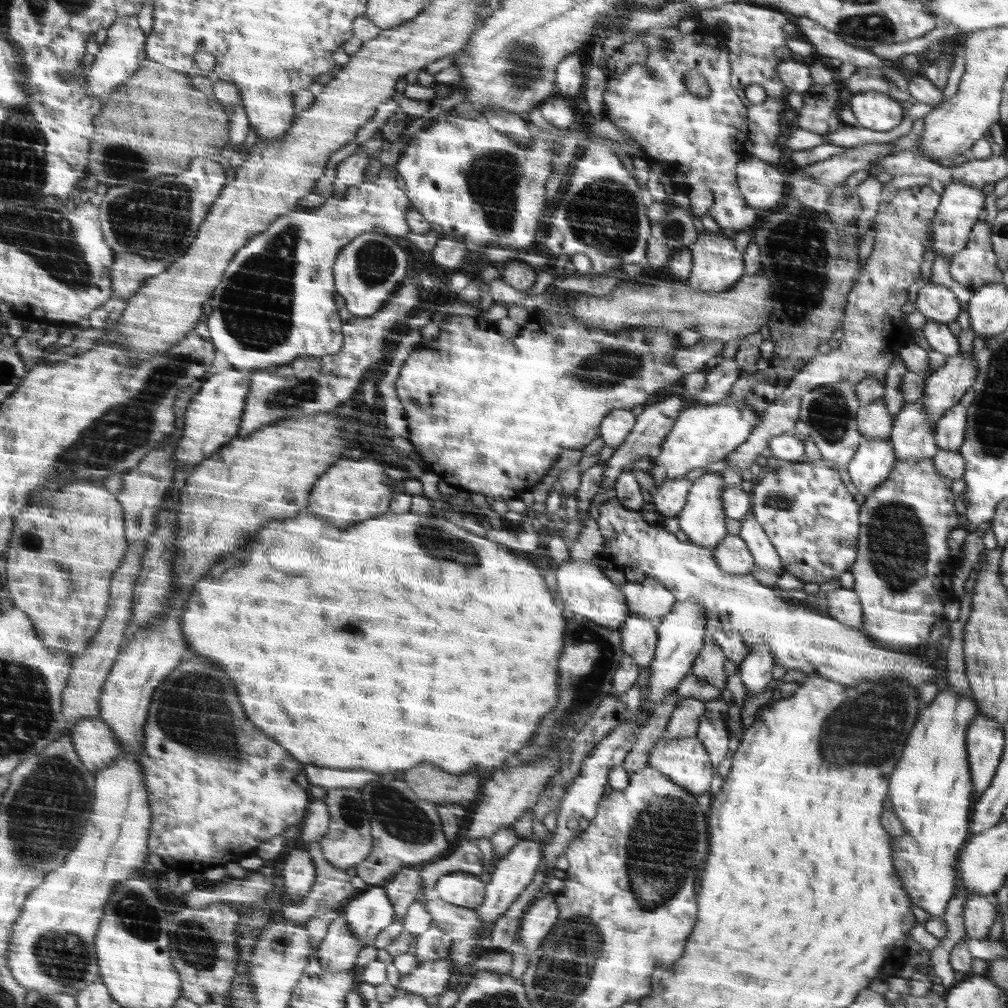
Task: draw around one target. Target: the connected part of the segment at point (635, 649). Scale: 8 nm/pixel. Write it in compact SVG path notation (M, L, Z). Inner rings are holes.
M632 615L619 630L622 636L622 653L630 655L640 668L649 665L657 653L660 637L654 623Z

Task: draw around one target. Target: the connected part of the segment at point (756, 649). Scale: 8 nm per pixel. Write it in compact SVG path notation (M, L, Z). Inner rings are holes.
M754 645L746 660L739 664L740 678L747 688L747 692L759 692L762 694L772 684L772 649L770 645Z

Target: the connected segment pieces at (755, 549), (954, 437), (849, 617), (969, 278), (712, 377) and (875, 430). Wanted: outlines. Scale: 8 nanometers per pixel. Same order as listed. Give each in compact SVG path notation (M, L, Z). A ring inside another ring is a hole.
M756 518L743 520L740 535L748 544L749 551L756 559L756 568L762 570L775 570L776 573L783 573L781 555L777 553L773 541L765 533L764 527Z
M957 404L935 424L937 447L959 450L964 440L967 407Z
M839 587L827 592L827 594L828 615L844 626L862 630L863 611L858 595L854 593L854 590Z
M978 221L970 231L968 243L961 252L957 252L955 256L950 258L950 274L951 277L962 284L964 288L968 288L972 293L981 286L989 282L1001 282L1003 272L998 268L998 257L993 250L991 244L992 229L986 221Z
M722 358L714 362L706 372L706 388L688 400L687 405L716 404L719 400L727 398L734 382L744 374L742 368L738 368L734 359L723 361Z
M883 399L860 407L855 419L863 438L888 440L891 437L894 416L886 410Z

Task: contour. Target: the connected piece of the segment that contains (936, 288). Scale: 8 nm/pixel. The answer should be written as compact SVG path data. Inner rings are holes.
M928 282L917 292L916 310L927 320L948 323L956 321L961 307L956 295L943 285Z

